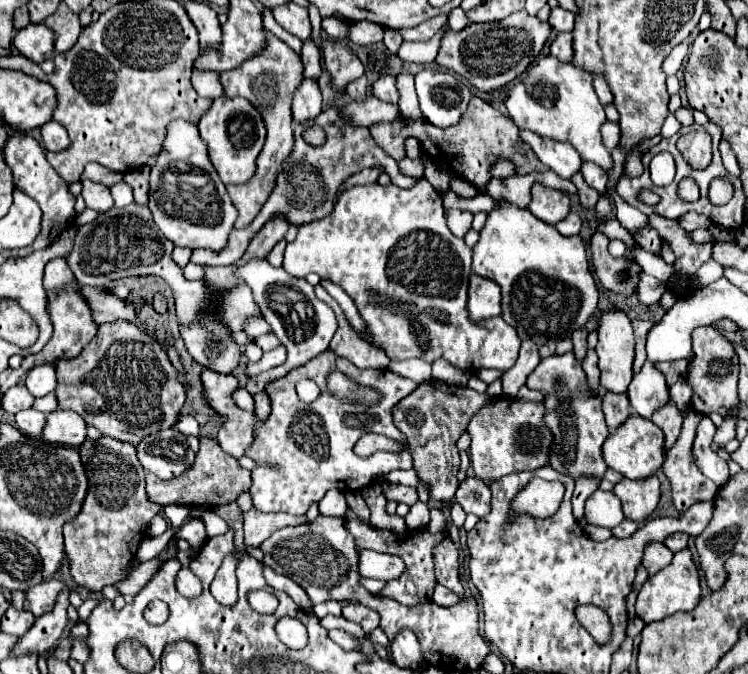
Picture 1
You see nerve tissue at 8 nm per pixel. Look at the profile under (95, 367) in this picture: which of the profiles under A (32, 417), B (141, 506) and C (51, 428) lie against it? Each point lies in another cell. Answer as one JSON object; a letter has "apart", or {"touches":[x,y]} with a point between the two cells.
{"A":"apart","B":{"touches":[119,439]},"C":{"touches":[76,412]}}

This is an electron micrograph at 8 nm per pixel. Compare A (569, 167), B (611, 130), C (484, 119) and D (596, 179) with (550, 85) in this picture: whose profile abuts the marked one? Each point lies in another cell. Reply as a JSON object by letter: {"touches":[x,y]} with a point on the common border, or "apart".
{"A":{"touches":[554,139]},"B":{"touches":[601,138]},"C":{"touches":[511,119]},"D":{"touches":[596,164]}}

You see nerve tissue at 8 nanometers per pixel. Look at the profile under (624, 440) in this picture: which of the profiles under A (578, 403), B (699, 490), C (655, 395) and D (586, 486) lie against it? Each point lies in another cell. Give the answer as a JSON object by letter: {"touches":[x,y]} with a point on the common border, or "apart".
{"A":{"touches":[601,450]},"B":{"touches":[664,460]},"C":{"touches":[641,416]},"D":"apart"}

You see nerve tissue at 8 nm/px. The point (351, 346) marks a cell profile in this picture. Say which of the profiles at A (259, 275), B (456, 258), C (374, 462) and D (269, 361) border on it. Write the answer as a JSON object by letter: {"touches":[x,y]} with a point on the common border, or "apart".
{"A":{"touches":[331,309]},"B":{"touches":[385,353]},"C":{"touches":[360,367]},"D":"apart"}

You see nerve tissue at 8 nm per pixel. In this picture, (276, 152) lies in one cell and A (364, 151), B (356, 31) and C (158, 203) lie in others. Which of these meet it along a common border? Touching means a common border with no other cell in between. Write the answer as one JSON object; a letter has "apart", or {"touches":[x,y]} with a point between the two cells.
{"A":{"touches":[276,181]},"B":"apart","C":{"touches":[233,205]}}

